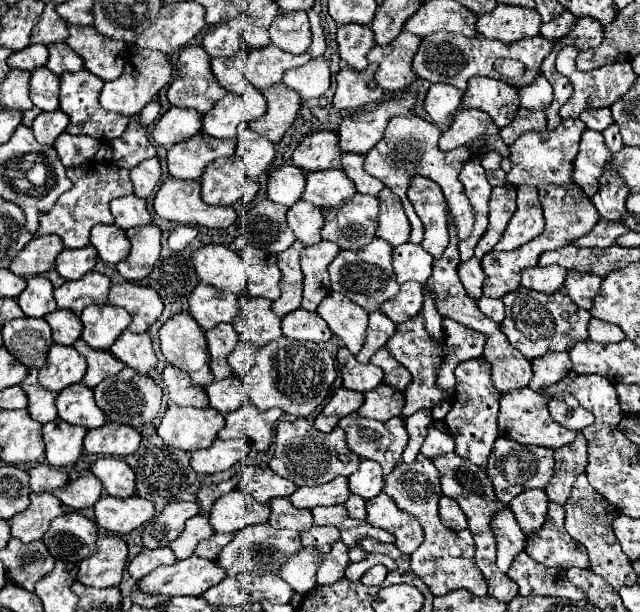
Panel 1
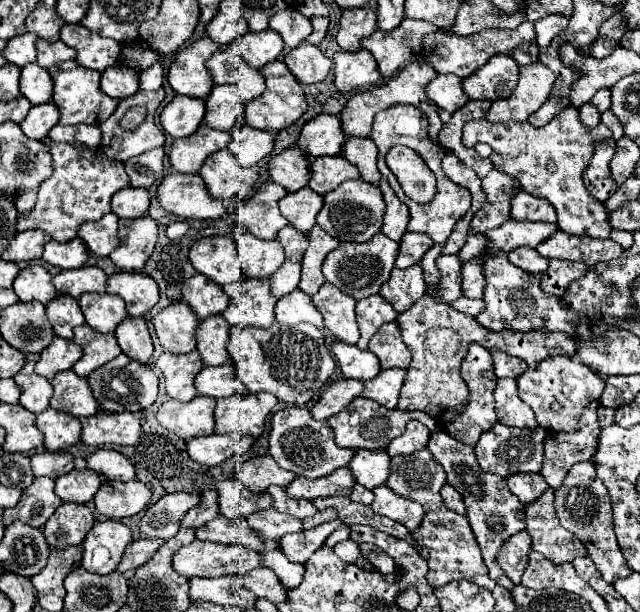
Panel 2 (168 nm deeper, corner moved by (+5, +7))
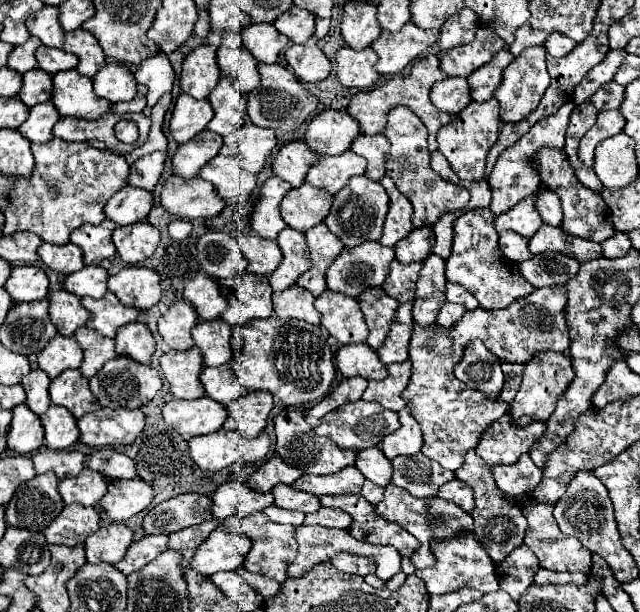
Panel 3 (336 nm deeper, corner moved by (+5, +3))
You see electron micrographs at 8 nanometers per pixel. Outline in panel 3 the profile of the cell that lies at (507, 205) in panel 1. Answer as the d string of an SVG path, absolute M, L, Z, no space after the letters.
M572 101L564 103L562 109L558 109L558 113L550 115L550 117L544 117L542 121L534 123L532 129L522 135L512 147L508 147L506 151L502 151L502 155L498 157L494 169L492 169L492 175L488 179L490 183L490 189L492 189L492 203L490 203L490 209L494 211L494 215L500 215L504 211L508 211L512 205L516 205L520 199L532 195L536 191L536 187L540 185L540 177L538 177L538 167L536 167L536 153L544 147L548 149L558 149L558 151L564 151L564 137L566 137L566 125L568 125L568 119L570 119L570 113L576 105Z

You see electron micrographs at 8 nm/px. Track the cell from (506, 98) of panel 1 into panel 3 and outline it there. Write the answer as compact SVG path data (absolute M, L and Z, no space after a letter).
M500 49L490 63L486 63L486 67L474 71L470 77L468 77L468 83L470 83L470 93L472 93L472 99L474 101L488 101L496 87L500 85L502 81L502 71L514 61L514 55L508 51L508 49Z

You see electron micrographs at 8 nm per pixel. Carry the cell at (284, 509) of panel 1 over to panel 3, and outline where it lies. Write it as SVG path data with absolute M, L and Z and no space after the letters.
M276 485L272 489L276 501L274 505L282 507L282 509L296 509L302 513L316 513L320 509L320 499L312 493L306 491L298 491L292 485Z

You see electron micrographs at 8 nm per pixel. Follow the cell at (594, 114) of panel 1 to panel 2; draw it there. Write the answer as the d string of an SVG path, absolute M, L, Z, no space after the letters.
M602 89L602 91L598 91L598 93L590 99L590 105L594 105L600 113L608 111L608 109L610 109L610 89Z

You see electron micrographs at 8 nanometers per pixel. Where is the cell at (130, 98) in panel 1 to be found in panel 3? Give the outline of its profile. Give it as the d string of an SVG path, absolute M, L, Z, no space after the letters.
M118 63L104 65L94 77L94 91L110 103L130 101L136 95L136 81L128 67Z

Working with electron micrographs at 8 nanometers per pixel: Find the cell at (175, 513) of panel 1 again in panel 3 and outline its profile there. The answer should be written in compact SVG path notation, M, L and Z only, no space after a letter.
M182 493L168 501L158 503L152 507L144 517L144 531L146 535L158 533L174 533L184 527L192 527L212 517L212 499L198 493Z

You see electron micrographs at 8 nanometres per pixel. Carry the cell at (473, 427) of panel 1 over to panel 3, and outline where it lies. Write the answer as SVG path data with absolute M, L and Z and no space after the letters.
M472 341L464 349L462 361L456 365L454 375L468 387L482 391L490 399L498 397L504 387L504 373L500 369L500 359L486 349L482 341Z

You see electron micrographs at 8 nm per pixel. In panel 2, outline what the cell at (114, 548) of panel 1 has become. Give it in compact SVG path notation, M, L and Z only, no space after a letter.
M120 521L96 523L82 543L84 547L82 567L90 573L108 575L118 567L124 549L130 541L132 533L124 523Z

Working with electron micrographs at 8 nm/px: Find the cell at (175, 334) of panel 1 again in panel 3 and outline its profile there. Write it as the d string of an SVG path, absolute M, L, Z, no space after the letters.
M176 301L160 319L158 331L164 343L174 351L186 351L194 345L192 341L192 327L198 323L198 313L194 313L192 305L186 301Z

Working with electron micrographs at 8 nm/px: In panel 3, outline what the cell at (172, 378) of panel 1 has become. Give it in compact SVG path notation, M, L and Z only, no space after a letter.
M196 347L188 351L168 351L160 357L160 369L170 383L170 391L178 399L198 399L204 395L204 387L198 379L204 369L202 355Z

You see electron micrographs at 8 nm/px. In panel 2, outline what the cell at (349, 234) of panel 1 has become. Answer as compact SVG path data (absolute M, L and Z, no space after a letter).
M362 179L344 181L338 189L326 193L324 207L318 213L318 225L326 233L338 237L338 241L356 241L356 243L370 241L380 231L382 219L384 219L382 191L378 189L378 185L366 183Z

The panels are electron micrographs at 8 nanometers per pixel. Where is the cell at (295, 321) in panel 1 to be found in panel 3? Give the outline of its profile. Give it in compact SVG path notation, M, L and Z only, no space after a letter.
M298 285L272 295L274 301L274 311L278 317L296 317L304 319L308 323L318 325L320 323L320 313L314 309L314 295Z

